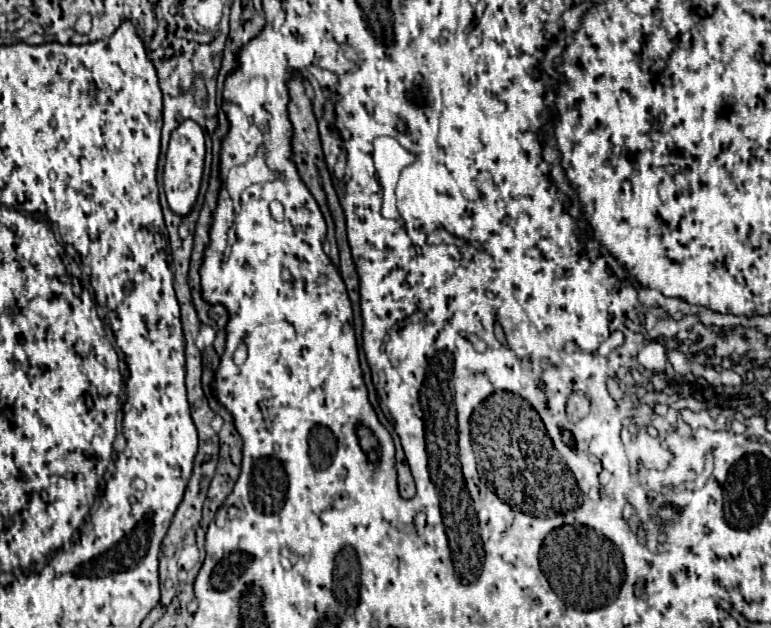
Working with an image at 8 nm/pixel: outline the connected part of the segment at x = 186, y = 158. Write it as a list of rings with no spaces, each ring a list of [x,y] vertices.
[[[184,120],[170,136],[170,146],[166,154],[166,164],[164,164],[164,188],[166,188],[166,198],[168,206],[176,214],[188,214],[198,198],[200,190],[203,168],[204,168],[204,134],[202,128],[194,120]]]

